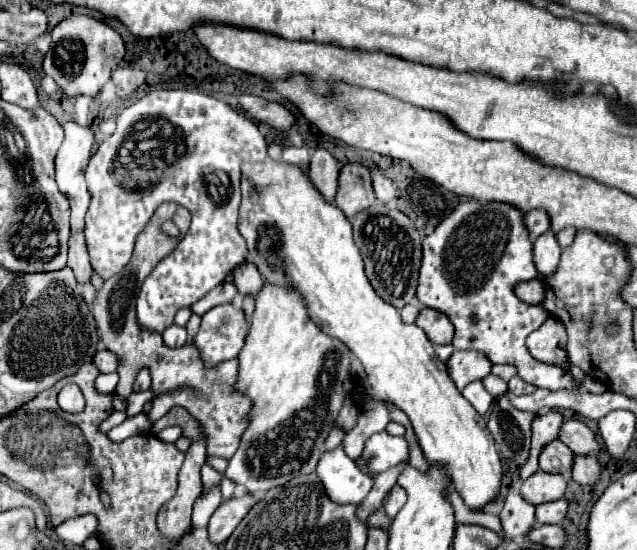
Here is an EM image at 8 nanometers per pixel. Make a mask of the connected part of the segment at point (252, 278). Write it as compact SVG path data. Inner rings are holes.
M241 263L237 271L233 271L233 283L239 295L245 297L245 295L257 295L265 281L253 263Z

